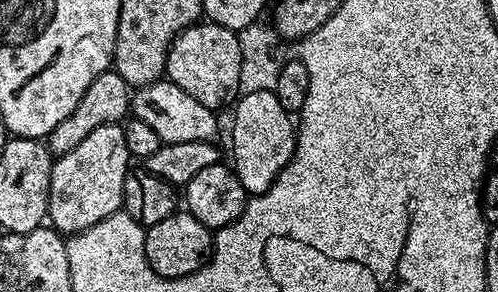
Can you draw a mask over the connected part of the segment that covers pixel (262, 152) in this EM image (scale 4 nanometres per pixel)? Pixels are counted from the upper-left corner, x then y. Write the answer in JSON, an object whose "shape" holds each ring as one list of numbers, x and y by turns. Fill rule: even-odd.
{"shape":[[275,91,240,95,232,110,232,168,249,195,260,195,273,184,293,156,296,125,293,116,282,108]]}

